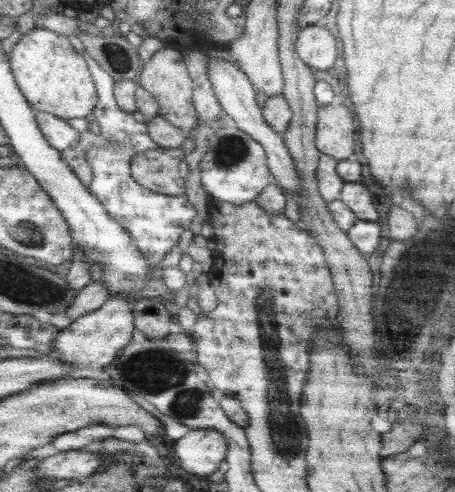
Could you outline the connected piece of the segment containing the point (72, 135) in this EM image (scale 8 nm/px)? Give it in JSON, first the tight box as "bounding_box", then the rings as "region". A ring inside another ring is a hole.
{"bounding_box":[35,110,80,152],"region":[[[35,110],[35,118],[47,142],[59,152],[78,146],[80,132],[66,120],[45,111]]]}

